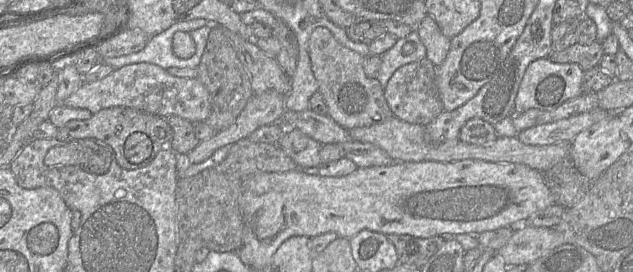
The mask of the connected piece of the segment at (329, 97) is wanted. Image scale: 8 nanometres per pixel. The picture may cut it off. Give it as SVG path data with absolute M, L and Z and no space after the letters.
M316 27L308 46L311 67L318 83L318 92L324 98L328 115L347 130L381 123L393 113L384 97L384 90L377 78L368 77L363 69L364 57L340 44L331 31Z

